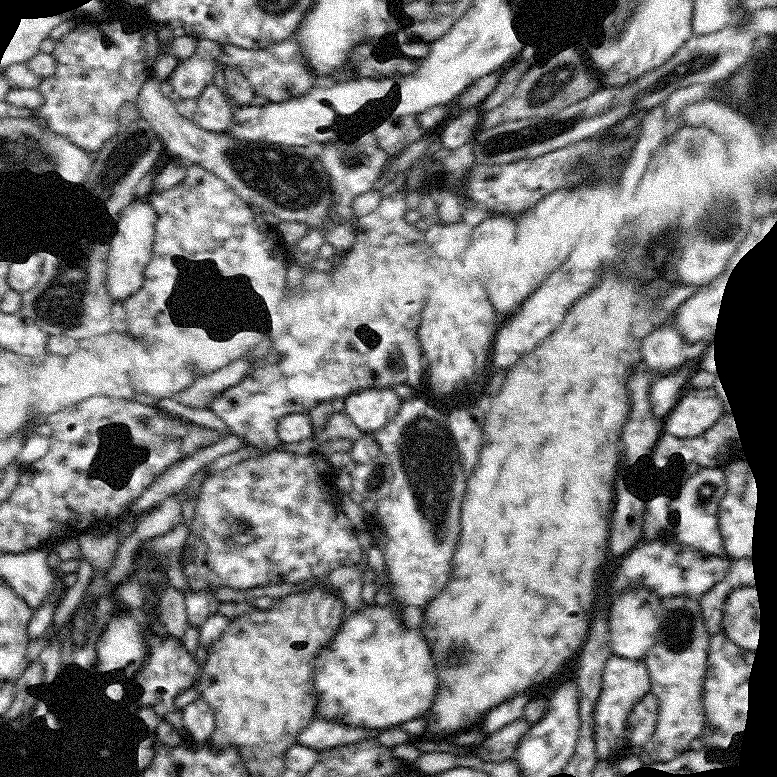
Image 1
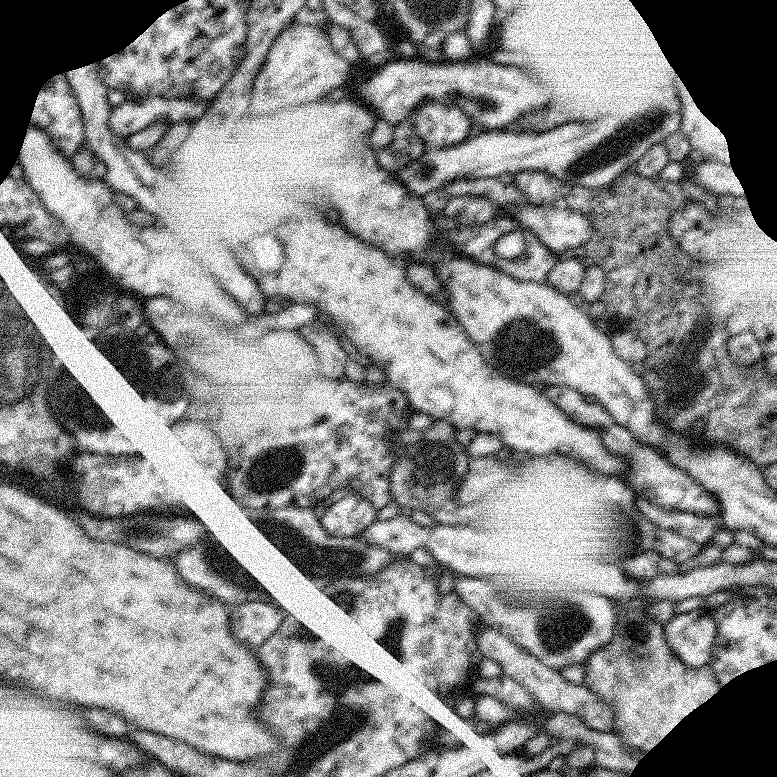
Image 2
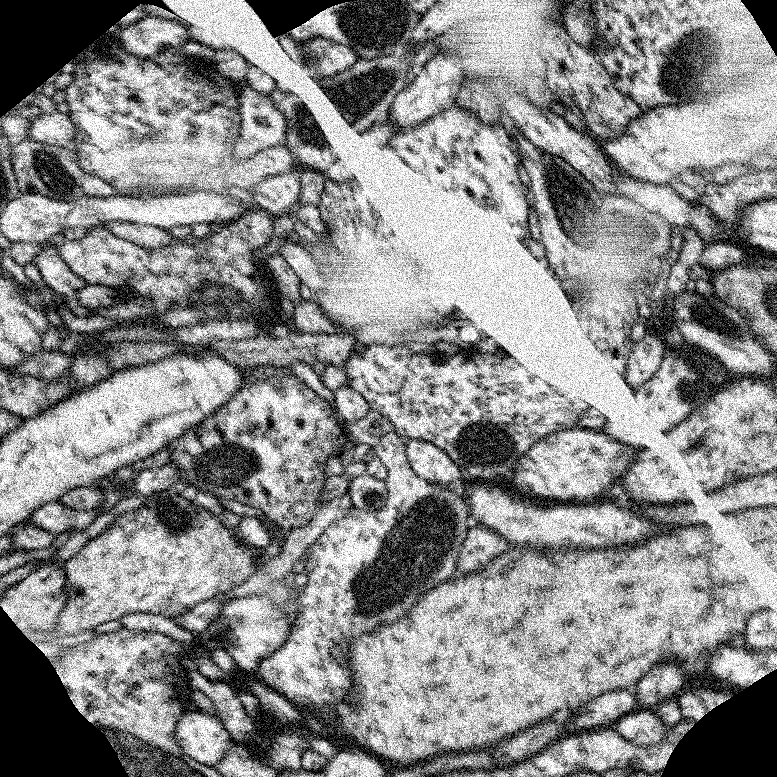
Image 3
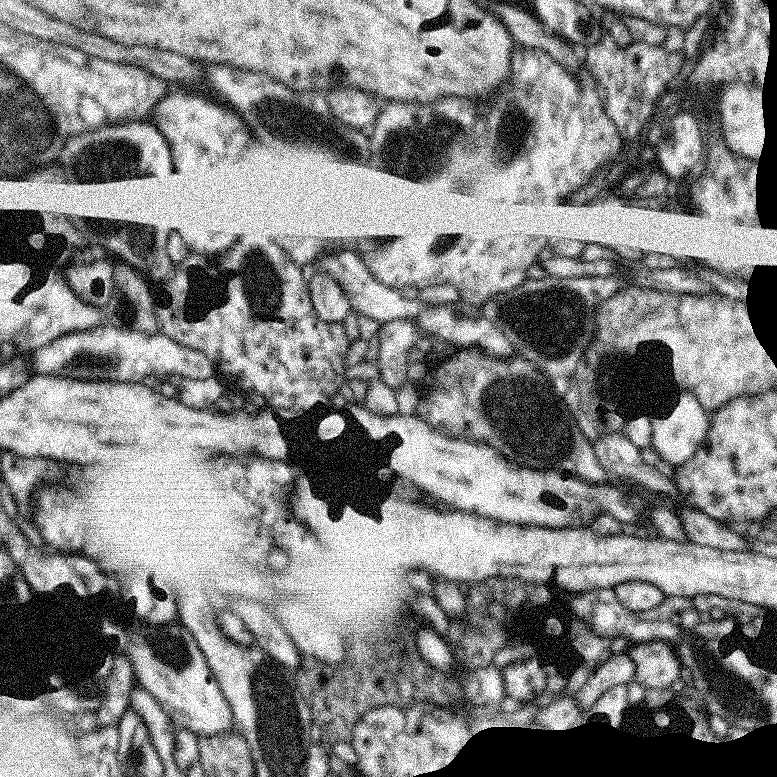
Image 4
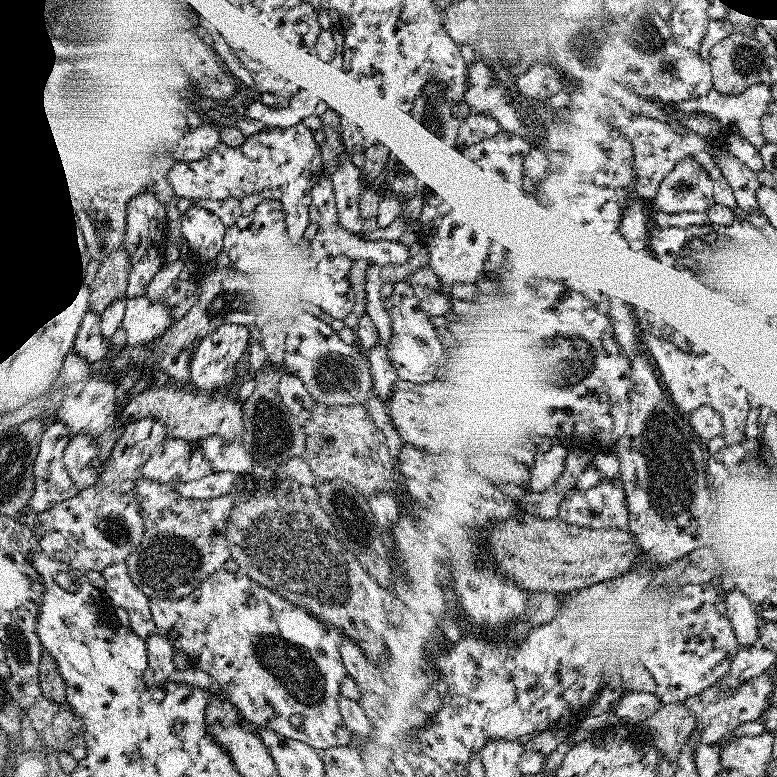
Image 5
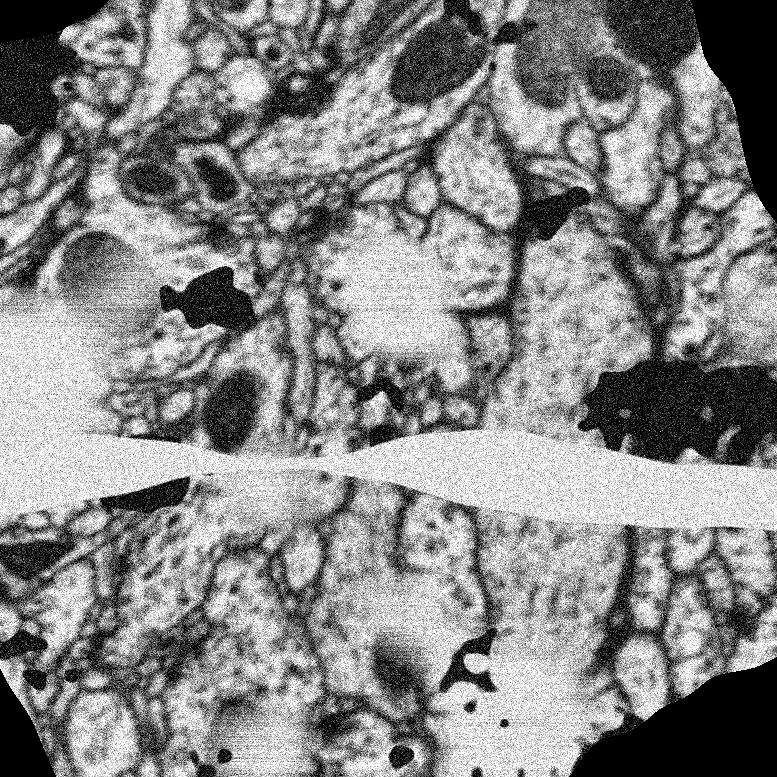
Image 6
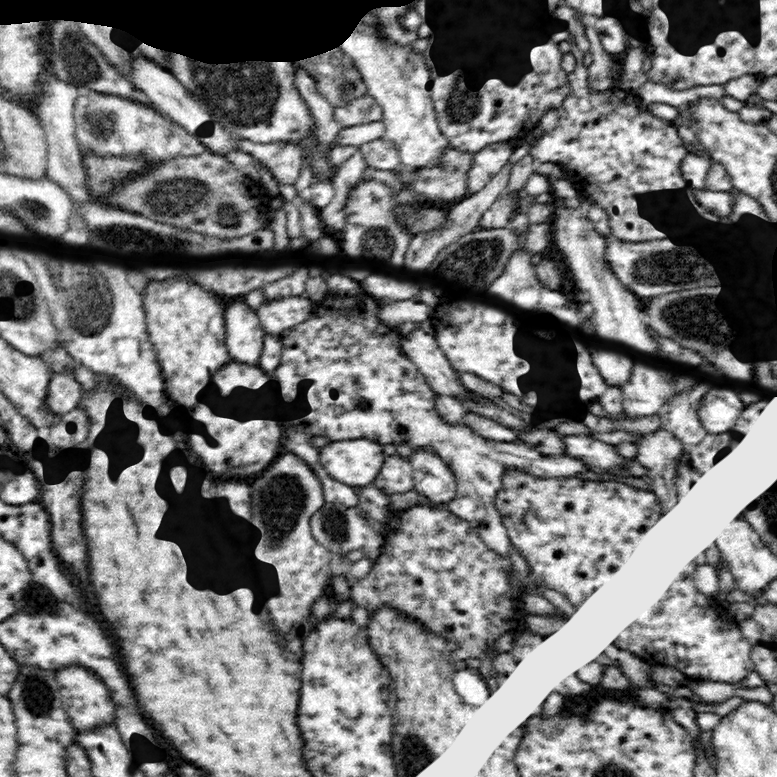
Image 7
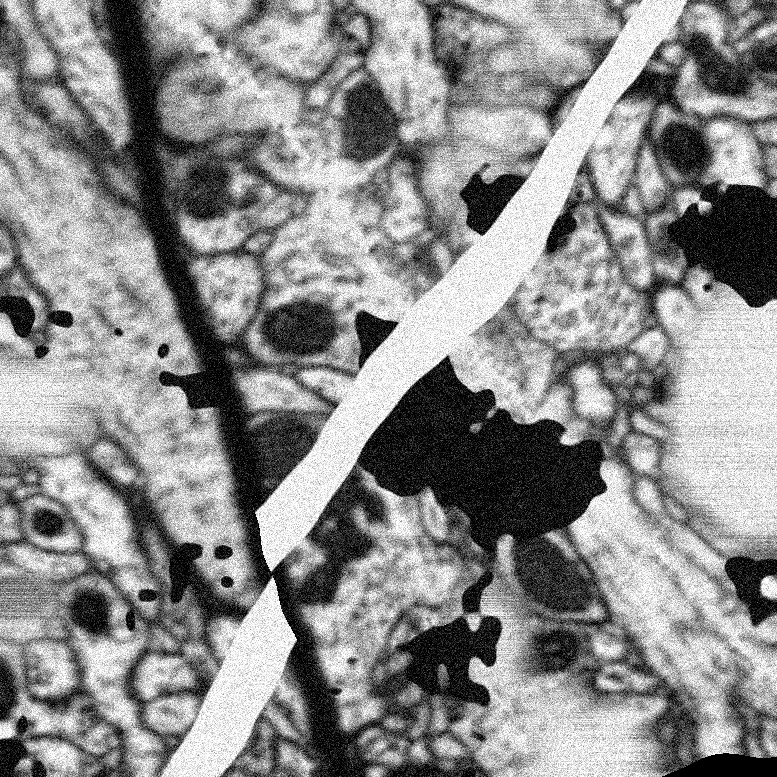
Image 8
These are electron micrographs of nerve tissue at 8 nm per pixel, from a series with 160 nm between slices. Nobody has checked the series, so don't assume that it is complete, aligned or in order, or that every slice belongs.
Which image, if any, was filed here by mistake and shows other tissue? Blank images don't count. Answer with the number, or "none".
5

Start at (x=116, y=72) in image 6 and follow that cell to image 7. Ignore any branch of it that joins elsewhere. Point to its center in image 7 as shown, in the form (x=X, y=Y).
(x=487, y=164)

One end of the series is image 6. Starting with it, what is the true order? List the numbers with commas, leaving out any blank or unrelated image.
6, 7, 1, 3, 8, 4, 2

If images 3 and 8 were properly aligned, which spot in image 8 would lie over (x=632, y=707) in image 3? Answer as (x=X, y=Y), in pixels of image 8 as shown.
(x=84, y=429)

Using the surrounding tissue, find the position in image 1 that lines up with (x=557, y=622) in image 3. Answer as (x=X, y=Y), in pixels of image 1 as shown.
(x=561, y=411)

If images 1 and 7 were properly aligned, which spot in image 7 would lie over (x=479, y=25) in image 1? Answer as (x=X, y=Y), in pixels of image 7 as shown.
(x=298, y=121)

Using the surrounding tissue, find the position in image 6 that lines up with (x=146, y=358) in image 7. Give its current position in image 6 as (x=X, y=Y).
(x=511, y=150)

